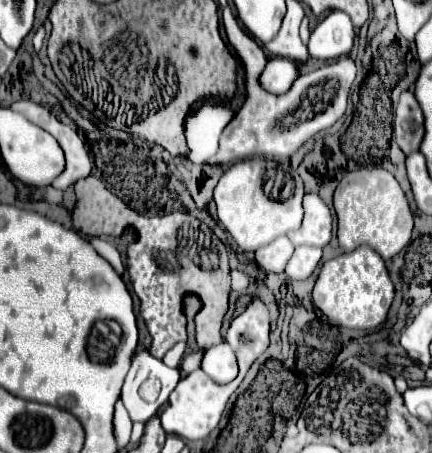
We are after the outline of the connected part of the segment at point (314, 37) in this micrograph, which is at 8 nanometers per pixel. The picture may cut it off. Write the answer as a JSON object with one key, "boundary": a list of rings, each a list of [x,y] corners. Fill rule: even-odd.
{"boundary":[[[343,11],[329,13],[311,33],[307,49],[315,59],[337,59],[353,47],[355,31],[351,17]]]}

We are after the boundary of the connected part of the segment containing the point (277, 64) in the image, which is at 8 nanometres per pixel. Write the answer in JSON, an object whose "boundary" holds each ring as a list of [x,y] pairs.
{"boundary":[[[267,55],[267,65],[259,77],[259,83],[265,91],[279,95],[279,93],[285,93],[297,77],[299,77],[299,69],[291,59]]]}

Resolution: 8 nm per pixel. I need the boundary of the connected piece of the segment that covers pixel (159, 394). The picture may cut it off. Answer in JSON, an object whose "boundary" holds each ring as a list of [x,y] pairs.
{"boundary":[[[141,351],[133,357],[133,363],[131,363],[131,369],[125,377],[125,383],[123,383],[123,391],[121,391],[121,399],[125,403],[125,409],[129,411],[129,417],[131,421],[141,421],[145,423],[147,419],[151,419],[159,407],[167,401],[169,393],[175,389],[175,385],[179,383],[181,379],[181,373],[179,369],[173,369],[173,367],[167,367],[163,361],[155,359],[153,355],[149,355],[149,351]]]}

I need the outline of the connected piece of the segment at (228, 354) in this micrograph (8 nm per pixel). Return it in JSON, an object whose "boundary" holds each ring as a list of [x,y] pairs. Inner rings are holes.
{"boundary":[[[219,343],[203,353],[201,369],[215,383],[229,383],[237,377],[237,359],[227,343]]]}

